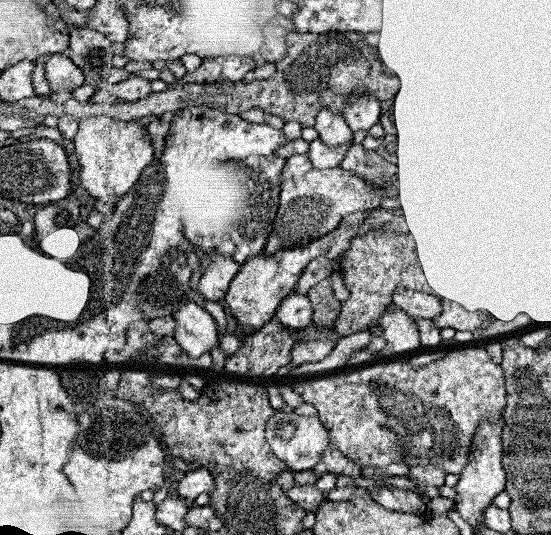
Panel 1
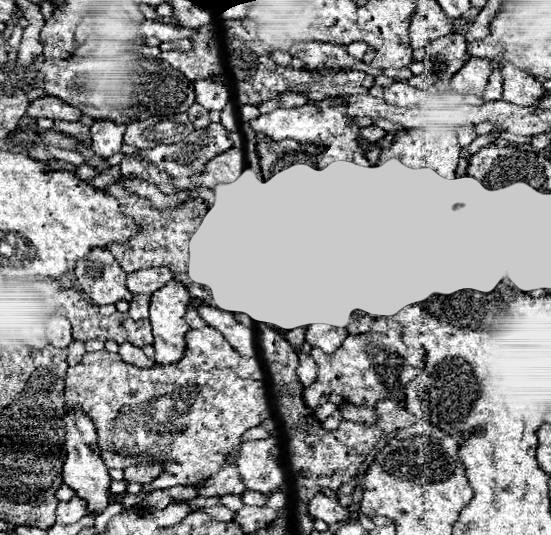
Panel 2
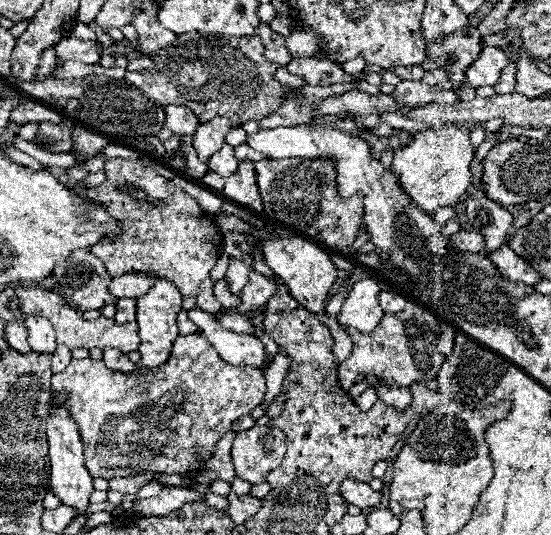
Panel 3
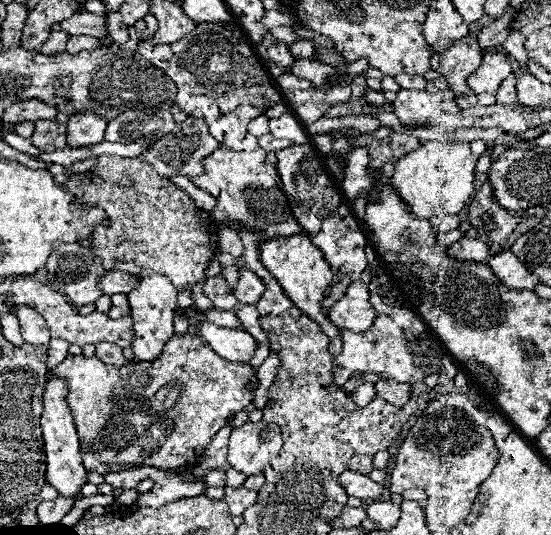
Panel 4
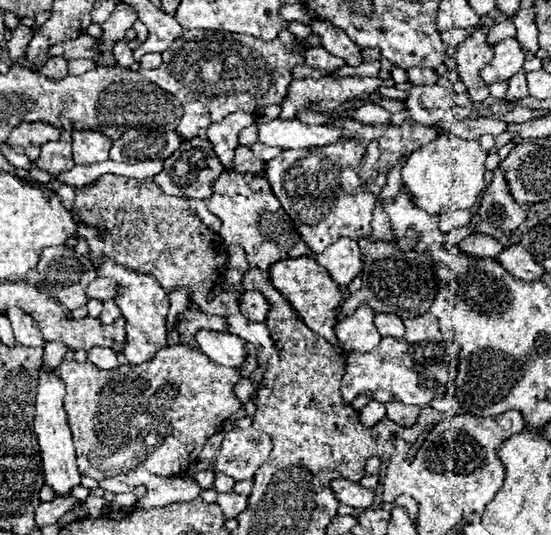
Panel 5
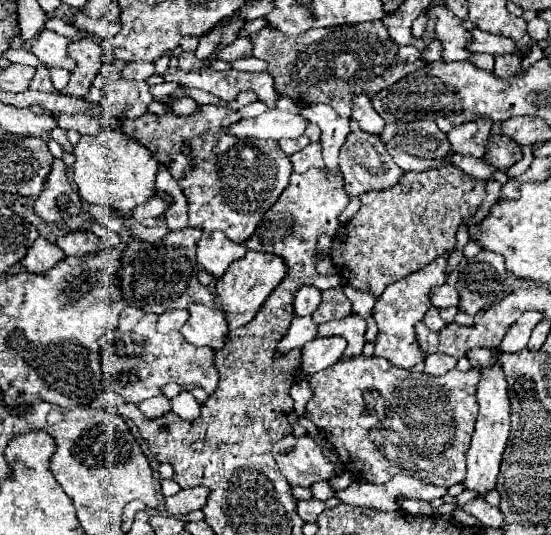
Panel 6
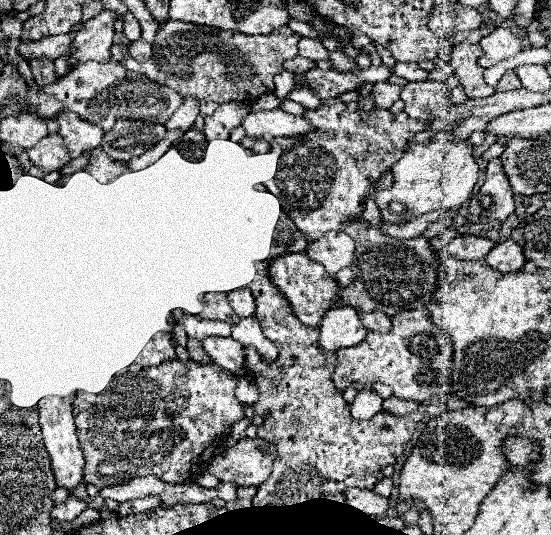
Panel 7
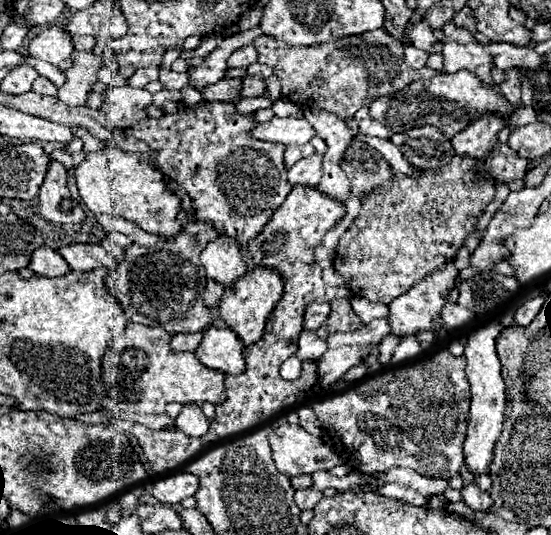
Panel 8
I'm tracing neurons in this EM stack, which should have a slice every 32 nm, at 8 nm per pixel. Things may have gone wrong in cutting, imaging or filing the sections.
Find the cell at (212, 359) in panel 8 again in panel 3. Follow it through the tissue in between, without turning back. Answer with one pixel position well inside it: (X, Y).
(360, 309)

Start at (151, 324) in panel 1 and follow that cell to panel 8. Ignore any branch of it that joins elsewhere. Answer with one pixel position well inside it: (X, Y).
(189, 342)

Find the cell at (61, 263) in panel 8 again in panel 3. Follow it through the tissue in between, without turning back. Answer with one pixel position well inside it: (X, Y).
(513, 267)

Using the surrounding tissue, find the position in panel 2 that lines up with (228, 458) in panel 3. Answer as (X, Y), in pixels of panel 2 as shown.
(236, 470)

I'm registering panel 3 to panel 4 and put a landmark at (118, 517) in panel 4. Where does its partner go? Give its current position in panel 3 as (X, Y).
(123, 524)

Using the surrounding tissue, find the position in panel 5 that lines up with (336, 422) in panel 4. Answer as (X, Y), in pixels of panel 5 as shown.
(327, 428)

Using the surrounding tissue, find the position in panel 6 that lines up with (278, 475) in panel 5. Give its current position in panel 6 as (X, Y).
(264, 482)

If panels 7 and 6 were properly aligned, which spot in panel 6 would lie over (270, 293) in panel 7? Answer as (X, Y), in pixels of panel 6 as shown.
(280, 293)

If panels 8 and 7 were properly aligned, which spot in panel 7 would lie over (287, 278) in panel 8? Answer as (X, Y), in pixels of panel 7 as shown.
(268, 266)

